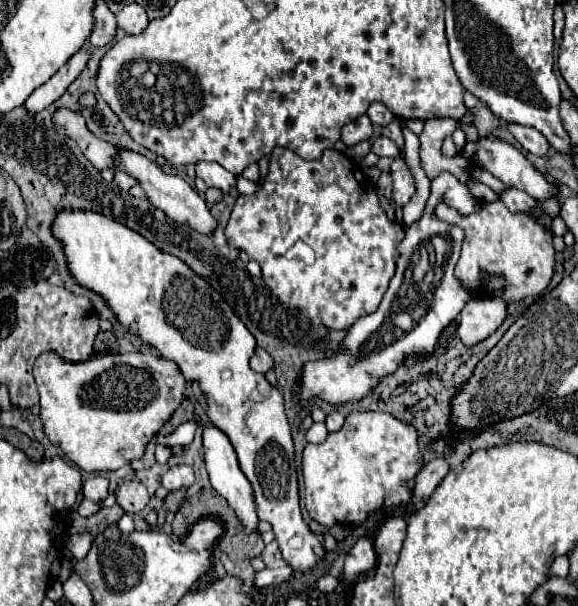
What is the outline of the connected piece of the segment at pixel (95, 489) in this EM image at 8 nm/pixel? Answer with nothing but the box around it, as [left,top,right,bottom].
[83,473,109,503]

